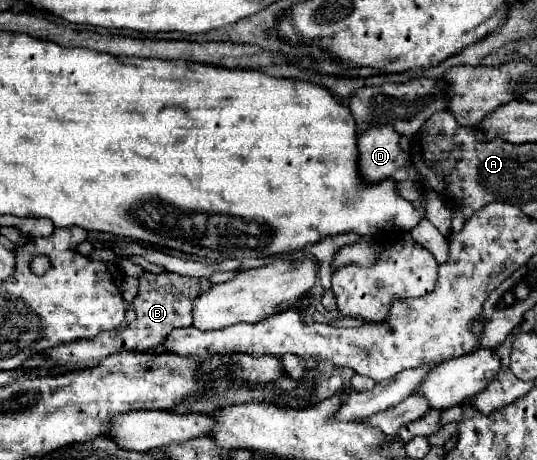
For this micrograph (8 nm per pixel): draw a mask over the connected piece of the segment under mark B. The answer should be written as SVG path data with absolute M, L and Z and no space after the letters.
M144 270L144 274L138 278L138 294L134 298L136 318L132 320L132 324L128 324L122 330L110 330L104 334L98 334L96 338L56 346L46 352L50 356L48 366L70 368L80 362L108 358L120 350L156 350L158 346L164 344L164 338L168 338L168 334L174 328L192 326L192 304L194 304L196 296L200 296L204 290L208 290L208 286L212 286L212 282L208 278L190 278L190 276L180 276L174 272L154 274L154 272Z

